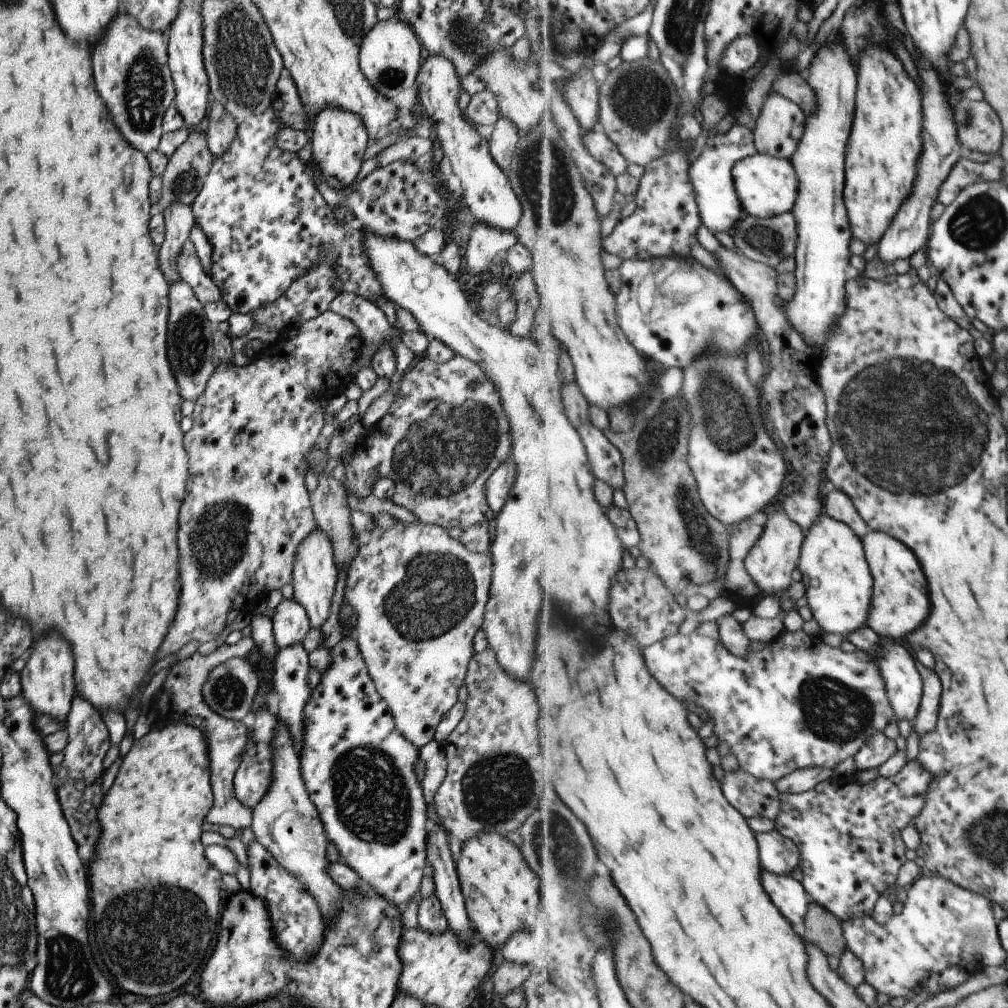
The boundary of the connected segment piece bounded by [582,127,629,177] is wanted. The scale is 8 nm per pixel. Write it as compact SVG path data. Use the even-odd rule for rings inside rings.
M595 128L592 131L585 131L584 137L587 150L614 175L621 176L627 173L628 160L619 150L618 144L615 144L611 137L603 128Z

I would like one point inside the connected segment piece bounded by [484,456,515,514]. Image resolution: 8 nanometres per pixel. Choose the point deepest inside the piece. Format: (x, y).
(498, 483)

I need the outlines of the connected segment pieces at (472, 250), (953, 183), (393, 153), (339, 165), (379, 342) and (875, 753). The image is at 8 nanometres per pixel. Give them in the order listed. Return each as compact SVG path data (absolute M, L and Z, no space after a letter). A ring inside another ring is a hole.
M474 221L465 248L465 264L469 276L485 272L496 254L516 243L513 232Z
M962 158L953 167L949 178L941 187L938 200L945 207L952 205L961 191L965 190L965 187L975 184L981 178L989 178L989 180L999 182L1003 178L1003 170L991 162L973 162L973 160Z
M417 136L406 137L395 141L394 144L384 148L375 156L375 167L382 168L397 159L414 162L420 155L431 149L432 141Z
M327 105L316 112L310 132L311 158L322 176L341 182L342 188L354 183L361 166L363 151L369 145L368 134L361 117L351 111Z
M347 291L338 292L335 298L329 303L328 310L337 313L344 319L350 320L359 329L360 335L363 338L363 347L360 350L361 356L369 358L369 356L383 345L389 345L394 354L397 354L397 364L401 364L401 366L394 366L394 373L389 380L390 384L388 386L388 390L396 394L400 387L400 377L415 363L418 357L411 350L403 346L403 343L399 340L399 334L387 322L384 312L370 300Z
M883 732L874 734L855 756L856 770L873 770L880 768L898 751L898 744L887 738Z

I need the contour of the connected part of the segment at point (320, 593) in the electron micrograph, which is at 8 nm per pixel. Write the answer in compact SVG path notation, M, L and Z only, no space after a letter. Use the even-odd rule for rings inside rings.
M321 529L309 531L296 548L290 582L292 599L305 609L311 628L321 627L328 616L337 569L333 555L331 541Z

